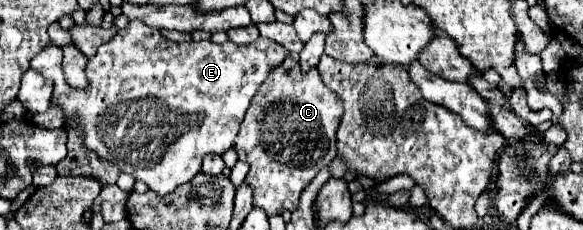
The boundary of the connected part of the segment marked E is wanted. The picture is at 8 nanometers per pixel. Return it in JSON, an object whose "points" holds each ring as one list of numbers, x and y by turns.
{"points":[[130,21,126,29,120,29,114,39,104,43,96,57,88,61,86,77,90,85,84,91,72,89,64,81,54,45,46,47,46,55,36,55,30,65,34,71,54,81,52,105,62,107,64,127,70,125,70,119,76,113,76,129,84,131,84,145,88,149,94,149,102,159,118,165,122,173,144,181,154,193,168,195,178,185,194,179,194,175,200,173,204,155,224,153,234,147,234,137,246,115,250,99,270,69,282,63,286,57,288,51,282,45,262,37,250,45,236,45,232,41,222,45,214,45,212,41,172,43,166,41,158,29,152,29,142,21]]}

